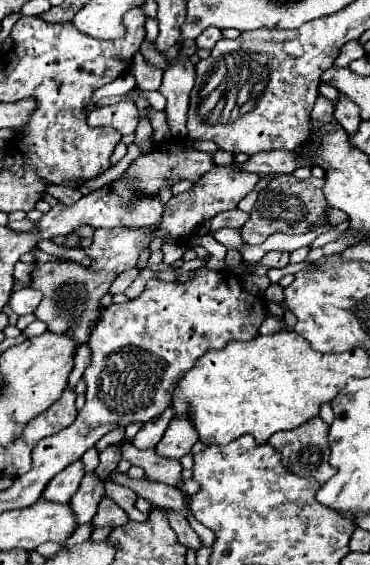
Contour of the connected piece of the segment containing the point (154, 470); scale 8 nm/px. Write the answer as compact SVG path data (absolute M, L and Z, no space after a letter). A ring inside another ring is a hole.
M129 440L117 444L121 448L121 458L131 462L133 466L141 466L151 480L159 480L169 486L177 486L181 482L181 464L179 460L165 460L155 450L137 450Z

